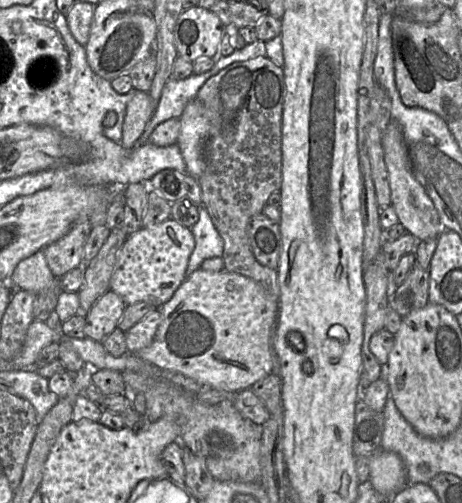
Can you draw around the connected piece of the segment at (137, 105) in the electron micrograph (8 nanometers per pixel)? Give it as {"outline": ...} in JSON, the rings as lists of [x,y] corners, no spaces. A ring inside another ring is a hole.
{"outline":[[[137,91],[127,103],[126,114],[122,127],[121,146],[131,150],[134,143],[144,132],[155,109],[151,97],[147,92]]]}

